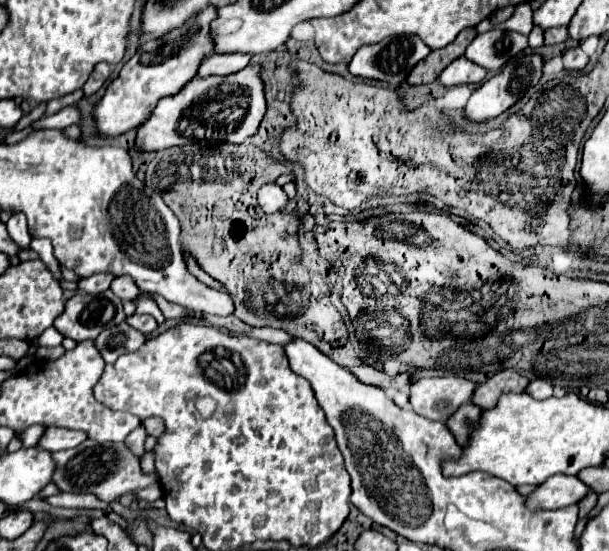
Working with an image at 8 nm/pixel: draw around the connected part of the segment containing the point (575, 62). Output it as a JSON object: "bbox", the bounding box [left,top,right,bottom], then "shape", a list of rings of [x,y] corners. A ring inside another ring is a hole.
{"bbox":[563,46,589,70],"shape":[[[579,46],[577,48],[569,48],[563,54],[565,70],[581,70],[581,68],[585,68],[587,62],[589,62],[589,56]]]}

